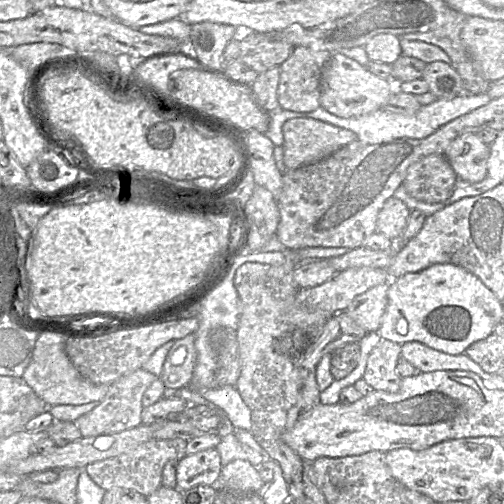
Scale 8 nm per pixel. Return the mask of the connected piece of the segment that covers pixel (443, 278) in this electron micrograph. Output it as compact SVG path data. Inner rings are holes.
M434 264L422 271L390 279L388 284L388 303L377 330L382 340L400 345L417 341L446 354L458 355L474 342L487 338L503 320L503 305L495 293L479 277L454 264Z

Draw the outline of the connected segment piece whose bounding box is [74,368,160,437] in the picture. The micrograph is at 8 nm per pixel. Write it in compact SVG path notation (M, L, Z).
M142 368L125 374L109 385L103 400L90 412L80 416L74 423L79 428L82 437L117 433L139 426L143 410L142 396L151 383L160 377Z

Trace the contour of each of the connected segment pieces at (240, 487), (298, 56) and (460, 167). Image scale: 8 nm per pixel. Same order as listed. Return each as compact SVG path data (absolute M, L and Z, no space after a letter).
M236 459L222 467L217 480L211 486L216 491L243 491L262 493L266 487L266 483L261 479L257 467L253 466L247 460Z
M295 47L292 55L280 66L280 108L294 112L313 112L318 109L321 74L332 56L333 53L329 51Z
M466 133L455 138L445 151L445 157L457 177L477 183L487 176L490 145L475 133Z

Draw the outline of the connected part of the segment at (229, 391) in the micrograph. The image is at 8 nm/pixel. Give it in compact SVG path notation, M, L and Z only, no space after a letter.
M235 386L208 388L202 395L225 413L230 420L231 429L251 431L251 411Z

